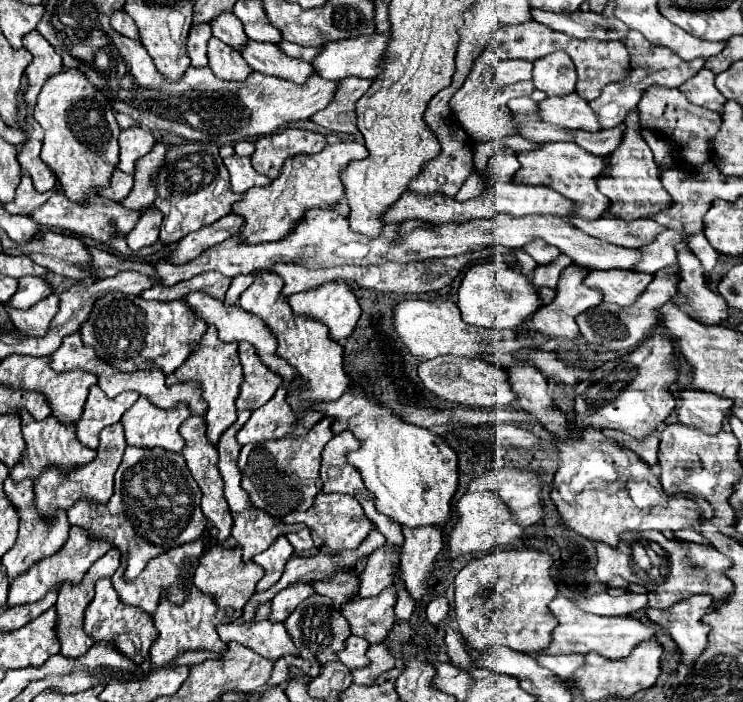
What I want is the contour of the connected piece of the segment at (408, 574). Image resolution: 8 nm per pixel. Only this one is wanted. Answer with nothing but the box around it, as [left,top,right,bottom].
[401,526,443,600]

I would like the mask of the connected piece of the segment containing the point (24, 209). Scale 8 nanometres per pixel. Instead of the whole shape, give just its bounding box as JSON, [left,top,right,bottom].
[3,174,51,214]

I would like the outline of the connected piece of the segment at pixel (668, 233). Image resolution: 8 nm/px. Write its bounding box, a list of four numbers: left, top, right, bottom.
[631,230,683,274]

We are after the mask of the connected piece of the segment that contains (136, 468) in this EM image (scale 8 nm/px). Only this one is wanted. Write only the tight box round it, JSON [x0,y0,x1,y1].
[67,446,207,578]

